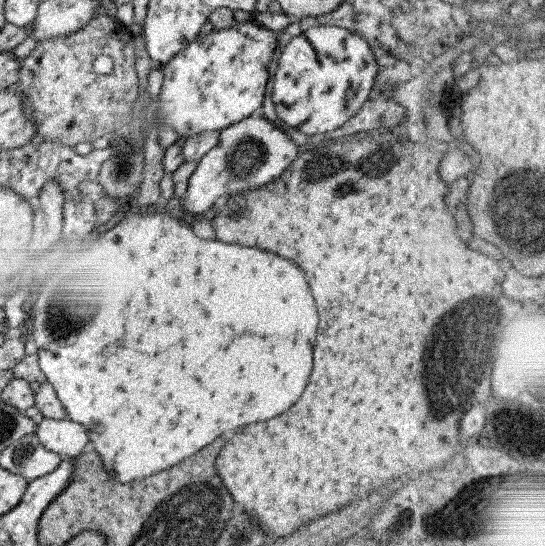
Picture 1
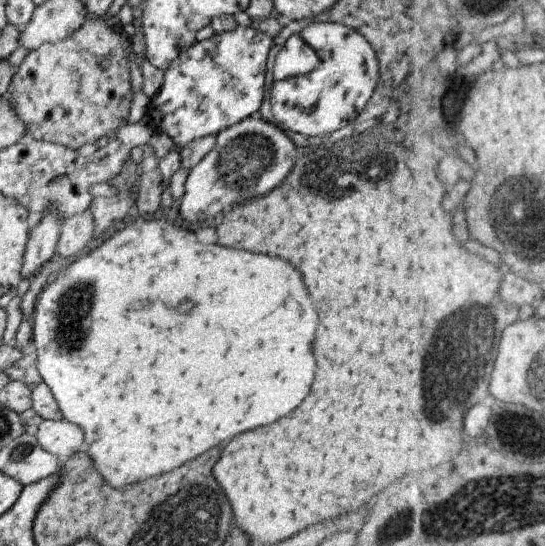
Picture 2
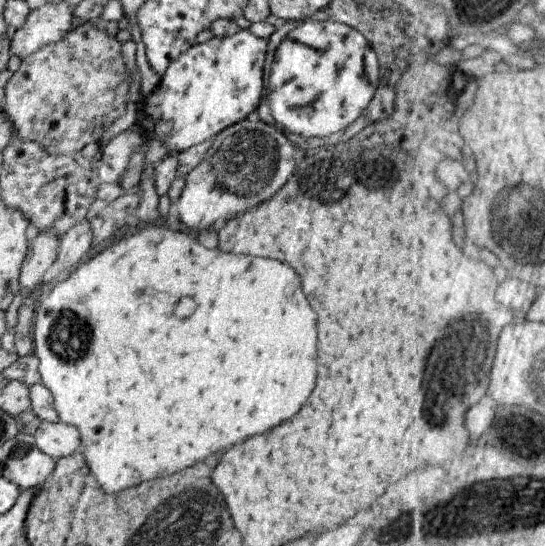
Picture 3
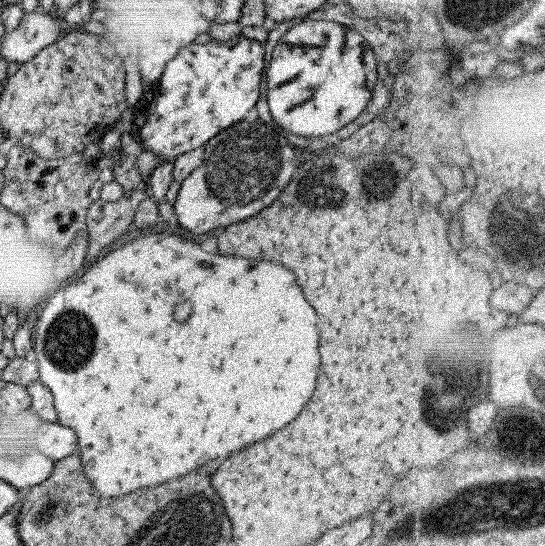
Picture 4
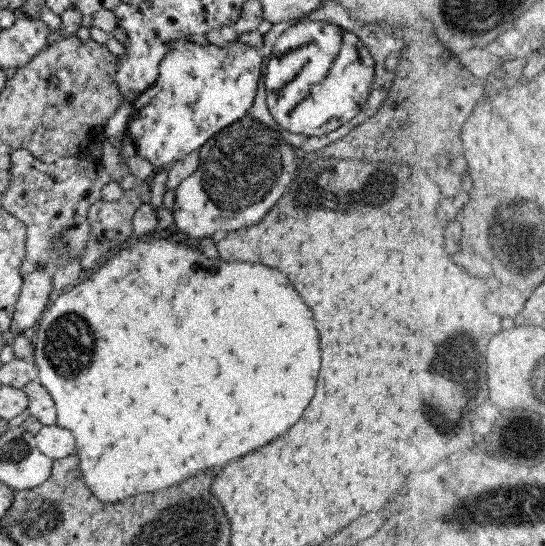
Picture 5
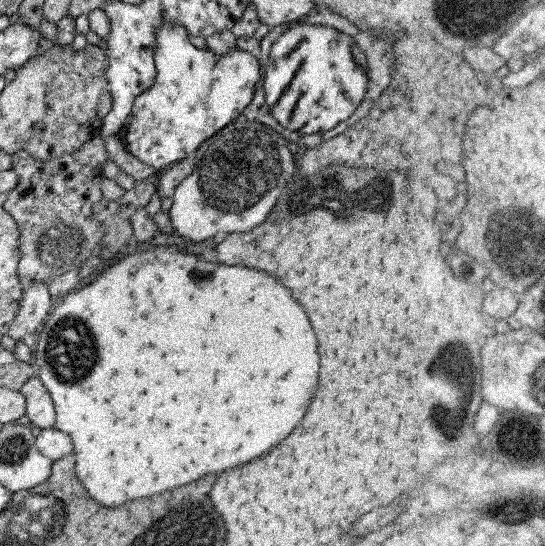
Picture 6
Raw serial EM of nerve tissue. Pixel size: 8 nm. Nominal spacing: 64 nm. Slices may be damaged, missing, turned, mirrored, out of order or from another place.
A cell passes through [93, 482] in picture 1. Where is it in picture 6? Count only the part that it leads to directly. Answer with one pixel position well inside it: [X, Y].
[55, 527]

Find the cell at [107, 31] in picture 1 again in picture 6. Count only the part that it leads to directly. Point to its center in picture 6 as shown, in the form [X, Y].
[57, 102]

